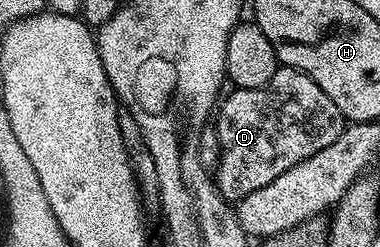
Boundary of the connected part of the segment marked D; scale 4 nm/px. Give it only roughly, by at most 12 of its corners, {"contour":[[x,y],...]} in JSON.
{"contour":[[297,68],[236,88],[214,183],[239,202],[342,134]]}

